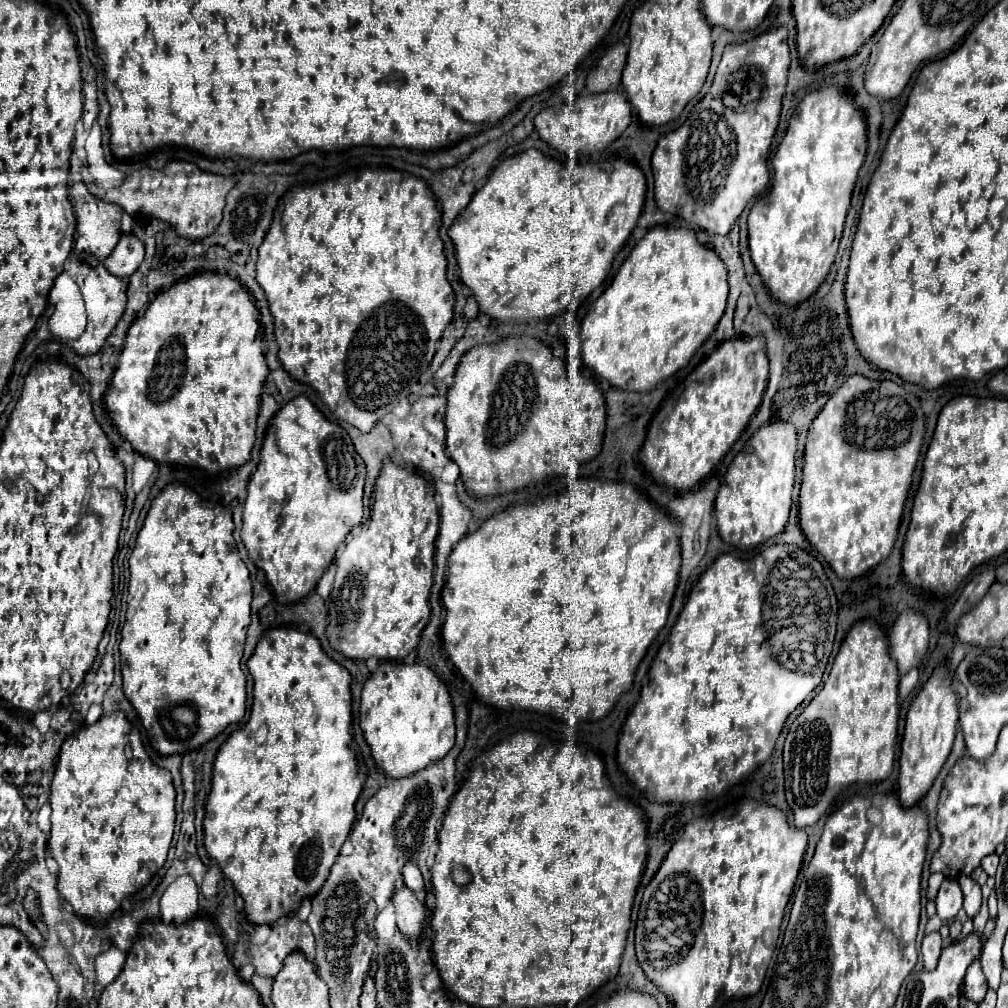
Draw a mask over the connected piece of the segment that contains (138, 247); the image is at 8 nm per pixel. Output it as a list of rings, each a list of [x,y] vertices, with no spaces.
[[[123,236],[119,244],[115,246],[115,250],[107,256],[105,266],[111,274],[129,278],[143,262],[143,254],[145,250],[143,250],[141,240],[137,240],[135,236]]]

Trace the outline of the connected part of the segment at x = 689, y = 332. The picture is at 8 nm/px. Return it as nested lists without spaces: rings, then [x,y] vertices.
[[[651,228],[631,250],[609,288],[589,306],[579,330],[583,366],[605,378],[613,388],[651,392],[661,380],[685,368],[697,348],[717,328],[727,302],[727,268],[715,250],[701,246],[693,230]]]

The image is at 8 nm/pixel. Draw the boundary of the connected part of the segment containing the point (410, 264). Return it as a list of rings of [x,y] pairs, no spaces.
[[[363,170],[359,174],[343,174],[321,184],[311,184],[301,190],[299,186],[291,188],[283,196],[283,200],[279,200],[279,208],[275,208],[275,220],[263,244],[259,246],[257,280],[267,296],[273,314],[275,340],[279,346],[277,354],[283,368],[289,372],[293,380],[311,386],[319,394],[319,398],[327,404],[333,416],[353,424],[361,432],[369,432],[399,404],[399,400],[411,394],[411,386],[419,382],[419,376],[431,364],[437,342],[445,326],[453,318],[455,296],[451,284],[445,278],[447,260],[443,254],[443,242],[439,238],[439,226],[441,226],[441,212],[437,210],[435,198],[423,180],[397,170]]]

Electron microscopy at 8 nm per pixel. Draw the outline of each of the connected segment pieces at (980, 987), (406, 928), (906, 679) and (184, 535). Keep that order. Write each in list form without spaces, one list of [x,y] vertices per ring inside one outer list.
[[[975,960],[969,968],[967,968],[967,974],[965,974],[965,984],[963,984],[963,996],[969,1000],[969,1002],[975,1002],[979,1004],[987,992],[987,978],[983,976],[983,970],[981,970],[981,964],[979,960]]]
[[[405,884],[395,890],[393,894],[393,904],[395,904],[395,914],[397,914],[397,926],[407,938],[419,938],[423,918],[425,918],[425,908],[415,898],[415,892],[411,892]]]
[[[913,668],[911,672],[907,672],[899,682],[901,682],[899,684],[899,698],[905,700],[915,690],[915,686],[919,684],[919,672],[917,672],[917,668]]]
[[[169,484],[165,486],[159,496],[153,500],[149,514],[145,518],[143,528],[139,530],[135,548],[129,556],[129,596],[127,596],[127,614],[125,614],[125,626],[121,630],[121,644],[119,644],[119,652],[121,652],[121,674],[123,674],[123,692],[125,698],[133,704],[133,708],[137,710],[141,724],[147,730],[147,738],[151,742],[151,746],[165,754],[179,754],[183,756],[185,752],[197,750],[199,746],[203,746],[205,742],[213,740],[217,734],[221,734],[229,724],[243,720],[245,716],[245,704],[247,704],[247,692],[245,692],[245,674],[239,666],[241,656],[243,656],[243,646],[245,646],[245,634],[247,634],[247,626],[249,626],[249,610],[251,610],[251,580],[249,580],[249,570],[245,568],[237,546],[235,546],[235,538],[233,538],[233,518],[231,518],[231,510],[217,504],[217,502],[207,502],[201,500],[193,490],[185,488],[183,484]]]

